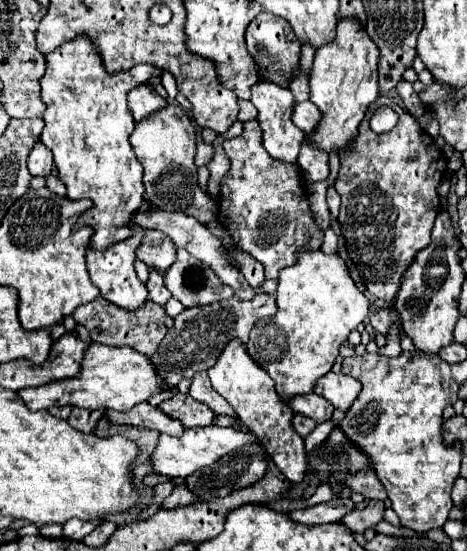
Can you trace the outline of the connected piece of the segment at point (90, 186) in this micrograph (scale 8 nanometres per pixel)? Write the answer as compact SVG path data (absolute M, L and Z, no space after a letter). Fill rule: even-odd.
M75 38L71 42L61 44L55 52L47 56L47 70L45 76L41 78L41 98L45 100L45 112L43 112L43 132L41 132L41 142L53 152L55 168L59 172L61 182L67 188L67 198L71 200L81 200L89 198L93 206L81 214L77 220L75 228L89 226L93 228L91 236L91 248L93 250L105 250L119 240L127 240L133 236L131 230L131 214L141 206L143 202L143 168L133 156L133 148L129 144L129 136L135 128L133 116L127 108L127 94L137 86L147 82L153 76L161 76L161 70L153 66L135 66L133 70L127 72L117 72L109 74L99 60L97 50L93 48L93 42L89 38Z

